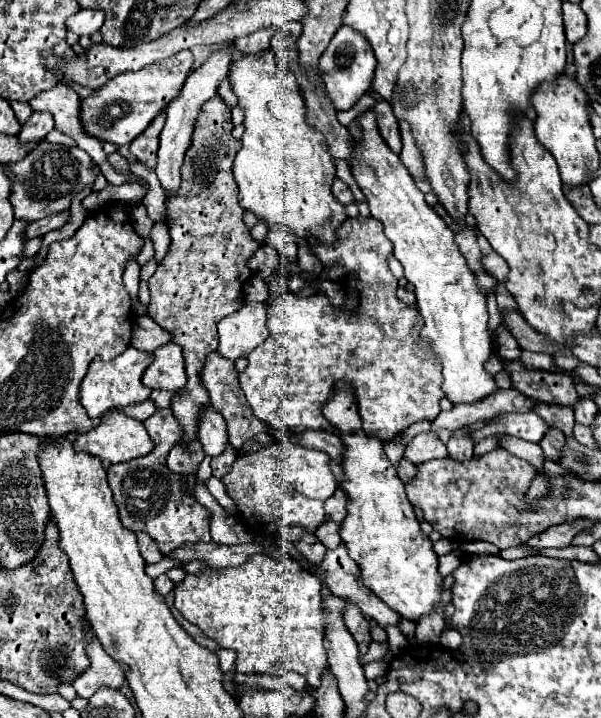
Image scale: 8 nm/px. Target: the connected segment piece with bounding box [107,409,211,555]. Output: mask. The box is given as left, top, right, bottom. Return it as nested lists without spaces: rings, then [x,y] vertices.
[[[157,409],[147,421],[143,421],[151,441],[155,443],[153,451],[145,457],[137,457],[125,463],[111,465],[107,469],[109,487],[115,497],[115,505],[119,507],[119,517],[123,527],[131,531],[145,531],[157,543],[163,555],[171,553],[175,547],[183,543],[197,543],[197,541],[211,541],[209,535],[209,521],[211,513],[201,503],[197,503],[191,493],[185,489],[185,477],[173,473],[167,467],[167,455],[175,443],[183,437],[183,427],[177,423],[177,417],[171,415],[171,409]]]

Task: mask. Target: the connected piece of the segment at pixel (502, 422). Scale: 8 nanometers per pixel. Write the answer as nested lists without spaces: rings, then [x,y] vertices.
[[[527,411],[527,413],[507,413],[507,415],[499,417],[495,423],[475,430],[472,438],[474,444],[477,444],[487,435],[505,433],[505,435],[513,435],[513,437],[519,437],[525,441],[539,443],[547,431],[549,431],[549,425],[537,413]]]

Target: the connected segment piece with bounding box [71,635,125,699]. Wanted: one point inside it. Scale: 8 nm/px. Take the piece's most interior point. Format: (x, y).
(104, 671)

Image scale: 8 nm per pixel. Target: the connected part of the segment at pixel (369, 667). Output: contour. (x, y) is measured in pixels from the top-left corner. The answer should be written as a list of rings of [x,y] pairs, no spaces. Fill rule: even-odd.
[[[374,661],[363,666],[367,680],[375,680],[378,677],[385,676],[388,665],[383,661]]]

